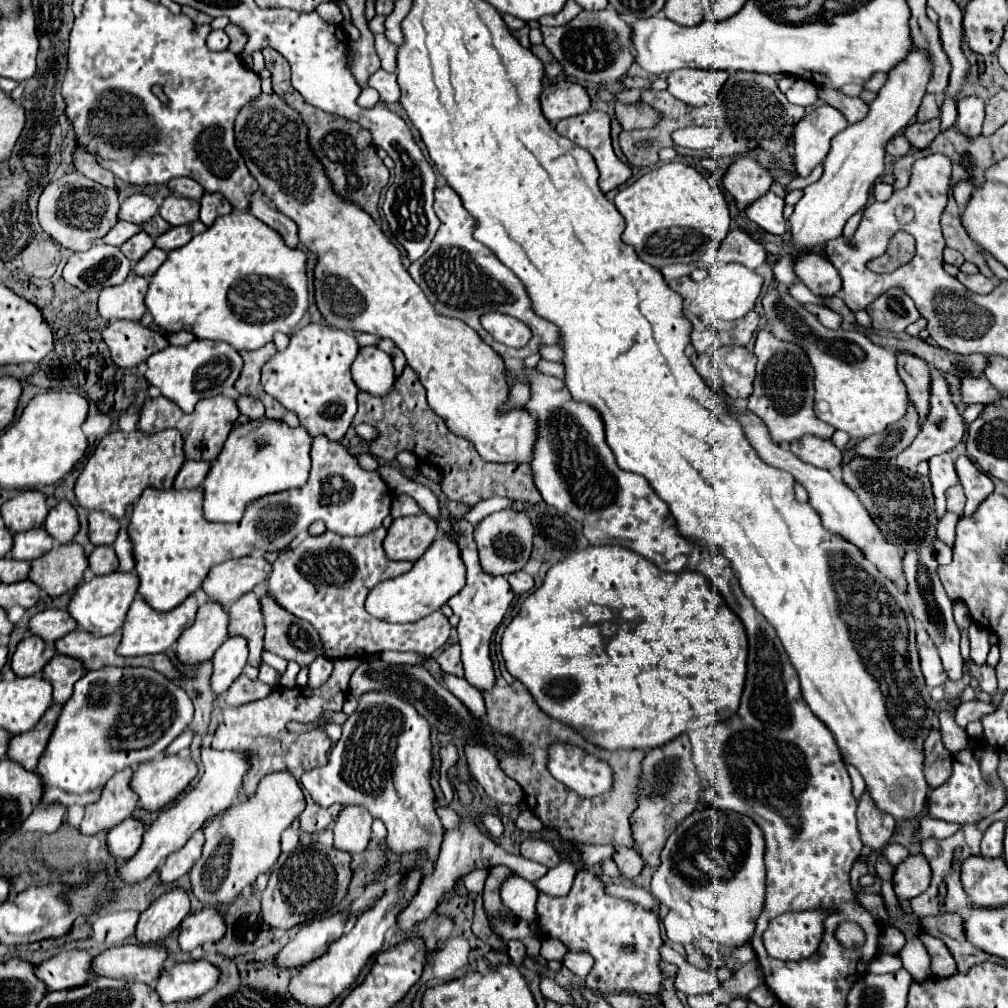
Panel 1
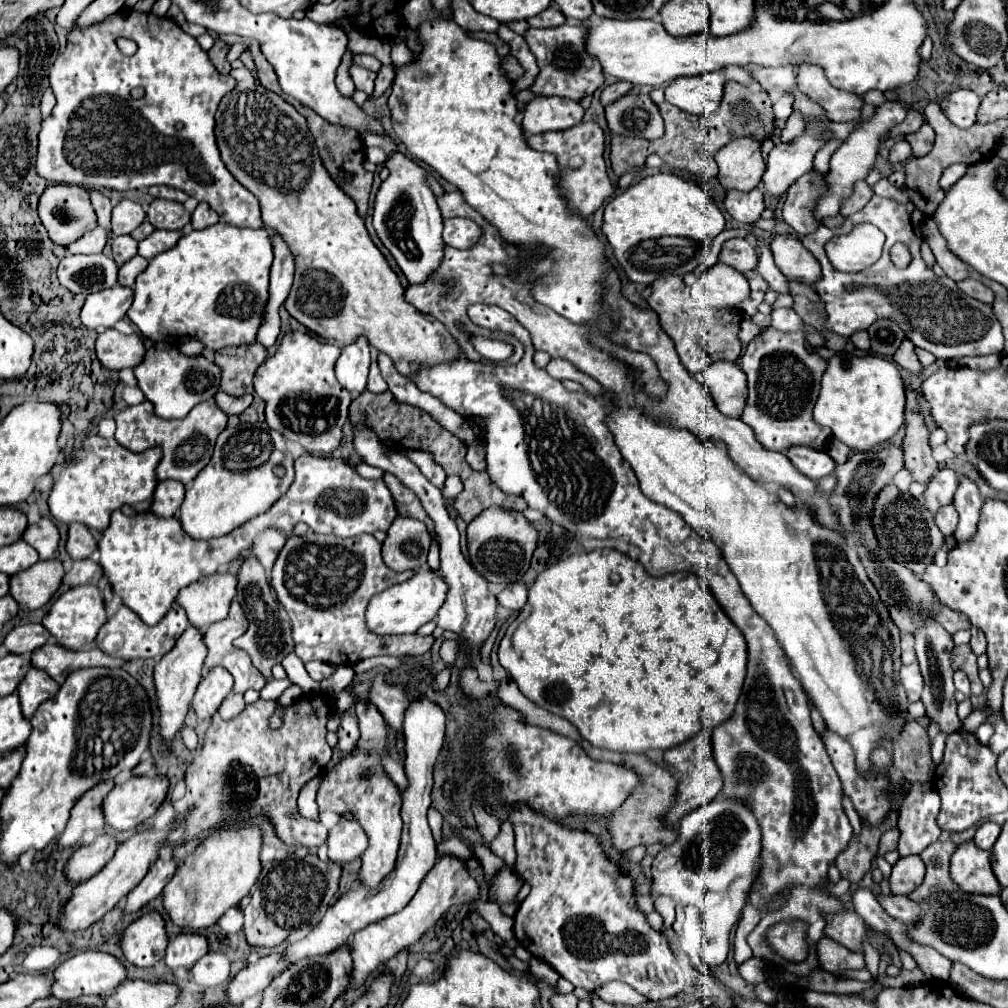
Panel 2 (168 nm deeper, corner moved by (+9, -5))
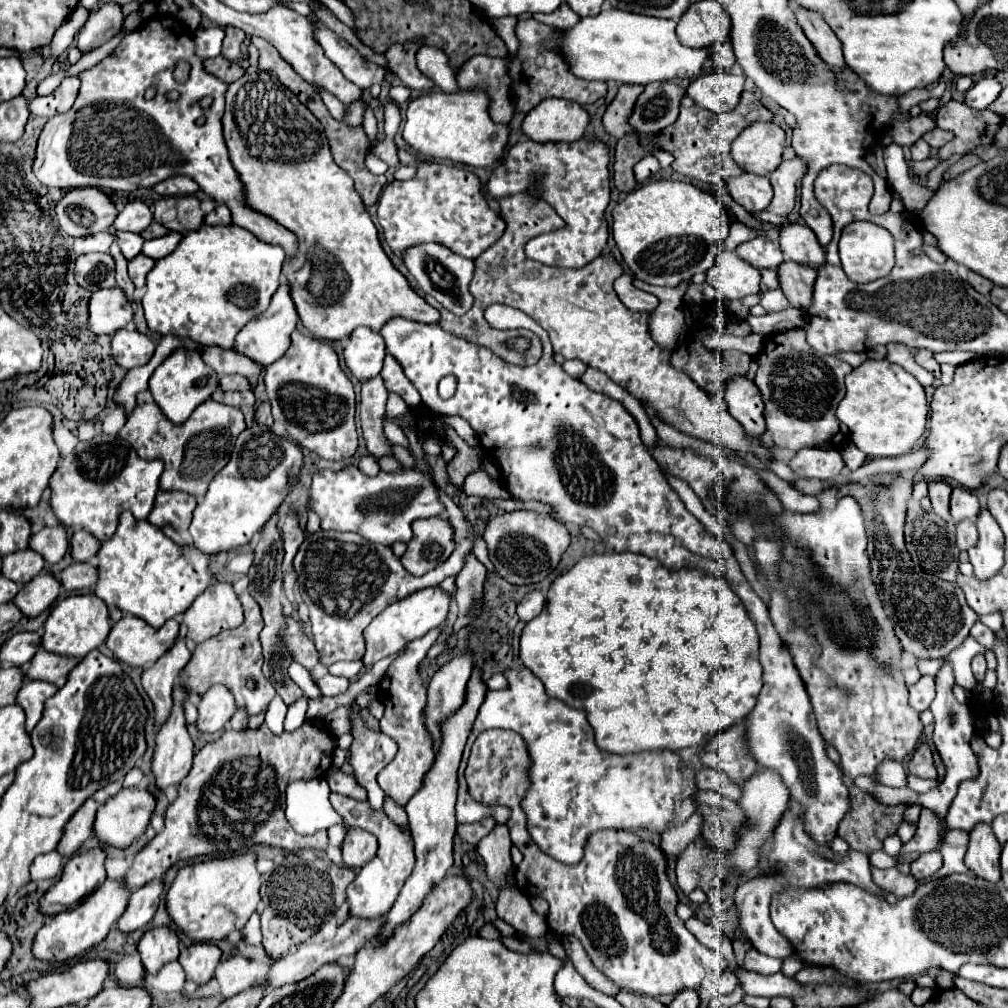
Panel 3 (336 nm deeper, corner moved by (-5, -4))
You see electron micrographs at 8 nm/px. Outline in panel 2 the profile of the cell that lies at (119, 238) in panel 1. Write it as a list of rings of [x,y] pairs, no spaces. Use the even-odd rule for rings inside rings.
[[[96,227],[92,231],[84,233],[76,243],[68,245],[66,251],[68,253],[86,253],[86,255],[88,253],[100,253],[102,247],[104,247],[104,243],[106,243],[106,231],[100,229],[100,227]]]

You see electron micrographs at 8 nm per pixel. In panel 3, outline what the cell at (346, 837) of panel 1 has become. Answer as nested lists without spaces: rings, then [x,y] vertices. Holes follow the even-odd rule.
[[[348,828],[342,842],[342,858],[348,868],[362,868],[374,858],[378,850],[378,840],[360,828]]]

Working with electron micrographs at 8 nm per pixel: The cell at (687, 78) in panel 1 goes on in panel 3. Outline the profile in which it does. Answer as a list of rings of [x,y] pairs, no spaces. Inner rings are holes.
[[[712,72],[702,74],[686,88],[686,94],[710,112],[730,112],[736,108],[740,94],[744,90],[746,76],[728,74],[728,72]]]

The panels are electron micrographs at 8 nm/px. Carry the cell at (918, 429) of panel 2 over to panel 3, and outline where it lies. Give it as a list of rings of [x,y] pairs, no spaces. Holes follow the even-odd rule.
[[[928,480],[928,496],[932,500],[932,508],[938,516],[942,516],[944,520],[950,520],[950,514],[948,514],[948,500],[950,500],[950,492],[952,492],[952,486],[944,480]]]

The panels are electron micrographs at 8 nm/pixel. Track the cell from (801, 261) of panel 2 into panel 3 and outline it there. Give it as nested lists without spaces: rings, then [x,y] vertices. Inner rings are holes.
[[[788,224],[780,230],[782,252],[804,266],[820,268],[826,262],[826,250],[820,246],[816,234],[806,224]]]

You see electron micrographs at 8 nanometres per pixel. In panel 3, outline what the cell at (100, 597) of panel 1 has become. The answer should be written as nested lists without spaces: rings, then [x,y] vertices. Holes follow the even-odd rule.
[[[72,594],[54,606],[44,624],[44,630],[46,634],[42,636],[42,648],[62,656],[84,658],[90,650],[98,648],[108,638],[110,632],[108,606],[96,594]]]

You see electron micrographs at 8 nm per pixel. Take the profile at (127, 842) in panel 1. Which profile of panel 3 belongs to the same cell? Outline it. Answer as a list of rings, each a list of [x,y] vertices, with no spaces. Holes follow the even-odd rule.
[[[90,848],[86,852],[74,854],[64,866],[60,880],[42,896],[42,912],[56,916],[58,912],[78,906],[82,898],[92,894],[106,880],[104,862],[106,852],[102,848]]]

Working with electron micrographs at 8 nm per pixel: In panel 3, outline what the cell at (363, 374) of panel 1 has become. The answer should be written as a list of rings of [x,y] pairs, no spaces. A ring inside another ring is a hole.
[[[356,328],[350,336],[350,342],[344,348],[344,362],[348,358],[350,372],[360,380],[366,382],[374,378],[382,370],[382,362],[386,356],[384,338],[370,328]]]

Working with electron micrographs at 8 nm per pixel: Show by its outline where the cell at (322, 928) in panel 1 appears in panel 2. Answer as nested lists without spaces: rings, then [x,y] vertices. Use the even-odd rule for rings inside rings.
[[[276,953],[276,955],[266,955],[262,957],[258,963],[252,963],[252,965],[246,965],[242,971],[238,971],[234,975],[234,979],[230,981],[228,989],[226,989],[226,995],[228,995],[228,1001],[232,1005],[240,1005],[244,999],[264,991],[268,987],[268,983],[280,975],[284,969],[288,967],[288,963],[284,961],[284,955],[282,953]]]

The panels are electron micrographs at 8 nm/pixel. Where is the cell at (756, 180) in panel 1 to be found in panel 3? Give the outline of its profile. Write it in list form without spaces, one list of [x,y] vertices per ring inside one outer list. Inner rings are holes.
[[[756,122],[732,142],[732,158],[742,172],[768,176],[782,158],[784,130],[774,122]]]

